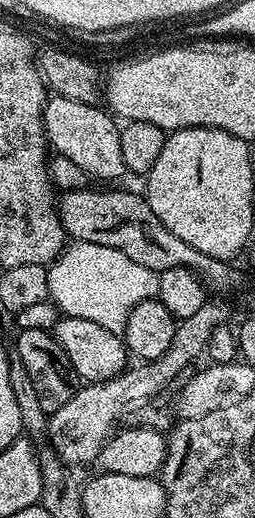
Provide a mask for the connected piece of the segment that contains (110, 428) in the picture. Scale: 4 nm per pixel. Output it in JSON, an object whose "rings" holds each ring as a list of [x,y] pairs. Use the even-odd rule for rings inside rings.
{"rings":[[[217,300],[205,301],[199,312],[177,322],[177,331],[171,348],[163,352],[163,356],[142,361],[134,370],[126,368],[106,382],[82,385],[71,396],[71,400],[63,404],[63,408],[48,415],[47,438],[53,441],[52,449],[66,467],[85,466],[88,462],[96,463],[101,455],[101,449],[105,447],[105,443],[109,441],[118,425],[116,422],[124,416],[125,409],[129,405],[132,407],[134,404],[152,403],[158,397],[156,394],[163,393],[168,388],[169,382],[175,381],[200,354],[206,353],[212,333],[217,326],[226,321],[224,308],[213,301]]]}

